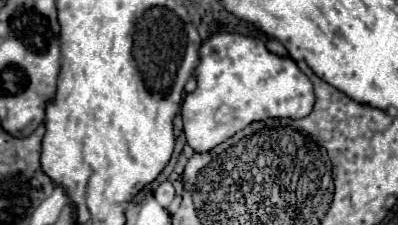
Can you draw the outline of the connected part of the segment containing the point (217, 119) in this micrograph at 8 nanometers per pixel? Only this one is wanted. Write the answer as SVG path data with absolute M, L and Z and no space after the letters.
M214 33L210 35L200 47L200 63L194 69L196 77L196 91L186 95L182 103L182 121L184 121L184 135L188 145L196 153L206 153L216 145L230 139L234 133L242 131L246 125L254 121L264 121L270 117L290 117L302 119L314 107L314 91L310 79L298 69L296 61L290 57L278 57L266 49L264 41L244 35L232 33Z

